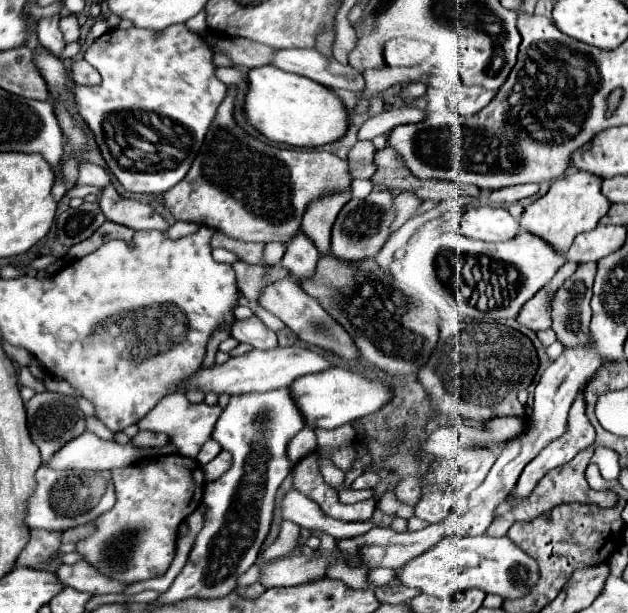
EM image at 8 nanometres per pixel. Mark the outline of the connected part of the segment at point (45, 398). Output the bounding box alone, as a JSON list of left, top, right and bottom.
[25,392,87,464]

